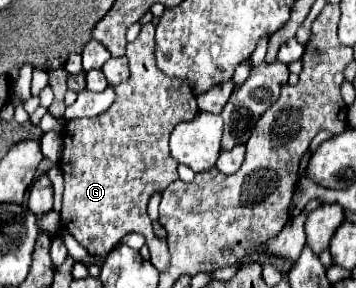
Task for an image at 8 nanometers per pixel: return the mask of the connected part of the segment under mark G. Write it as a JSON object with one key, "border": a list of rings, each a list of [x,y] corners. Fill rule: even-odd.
{"border":[[[145,24],[135,42],[127,44],[127,58],[131,66],[131,78],[117,86],[117,98],[109,110],[95,118],[75,118],[69,120],[63,130],[63,152],[61,152],[61,168],[65,180],[61,222],[63,226],[79,240],[89,254],[105,256],[111,248],[115,248],[121,238],[129,232],[139,232],[147,238],[147,248],[151,252],[151,264],[163,272],[169,268],[171,254],[167,242],[161,242],[153,232],[153,222],[147,214],[149,198],[155,192],[163,192],[171,182],[179,178],[177,160],[169,152],[169,134],[171,130],[185,120],[191,120],[193,114],[199,112],[197,96],[189,82],[183,78],[171,78],[163,74],[155,64],[155,26]]]}

